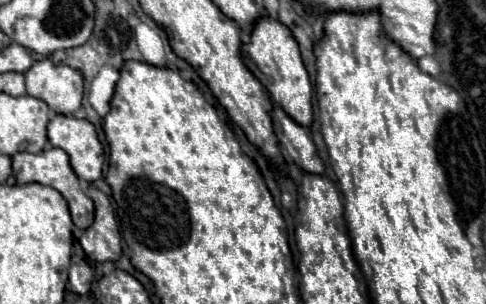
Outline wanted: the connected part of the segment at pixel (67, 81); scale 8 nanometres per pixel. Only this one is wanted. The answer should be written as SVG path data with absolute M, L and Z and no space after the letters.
M44 58L36 62L26 74L26 94L50 106L56 114L72 114L80 108L84 96L82 74L70 66L54 64Z

